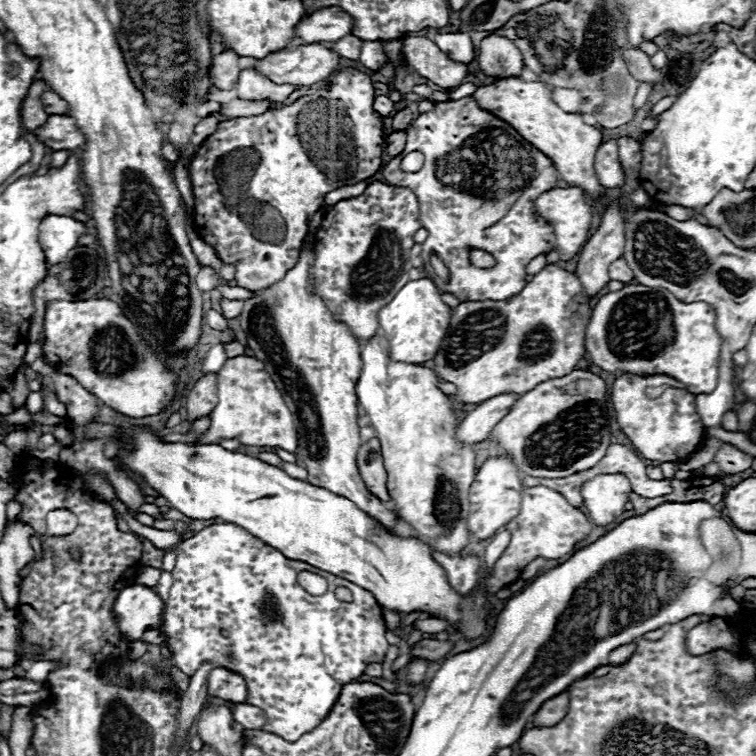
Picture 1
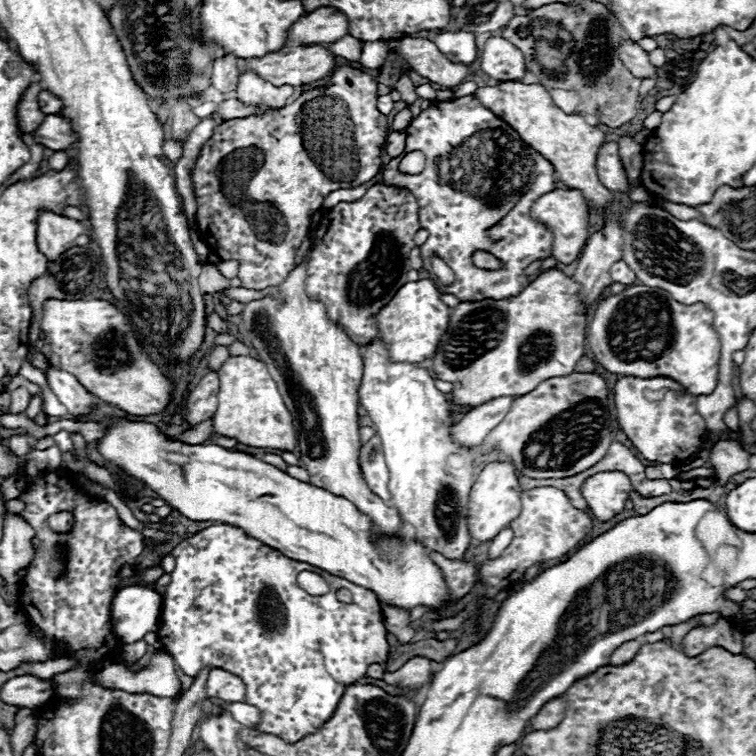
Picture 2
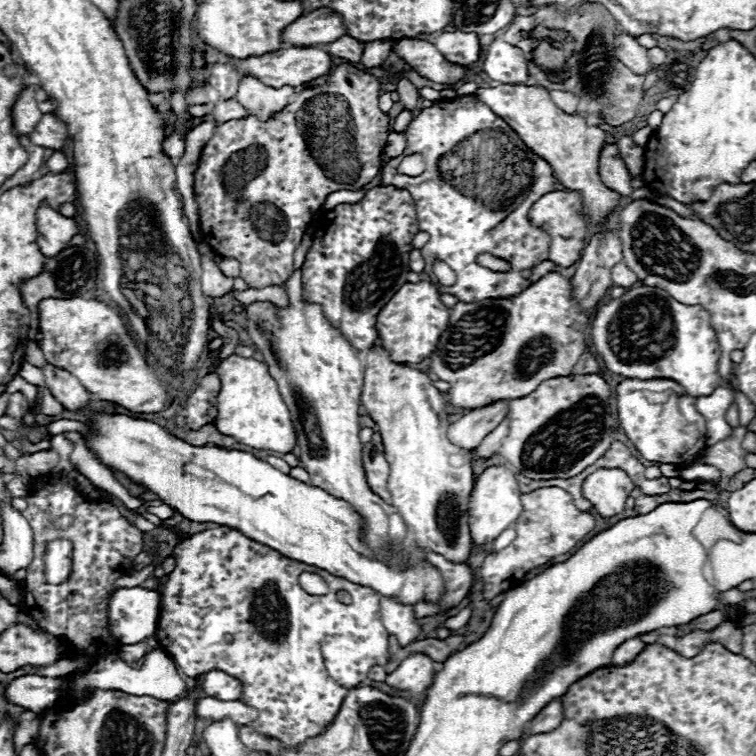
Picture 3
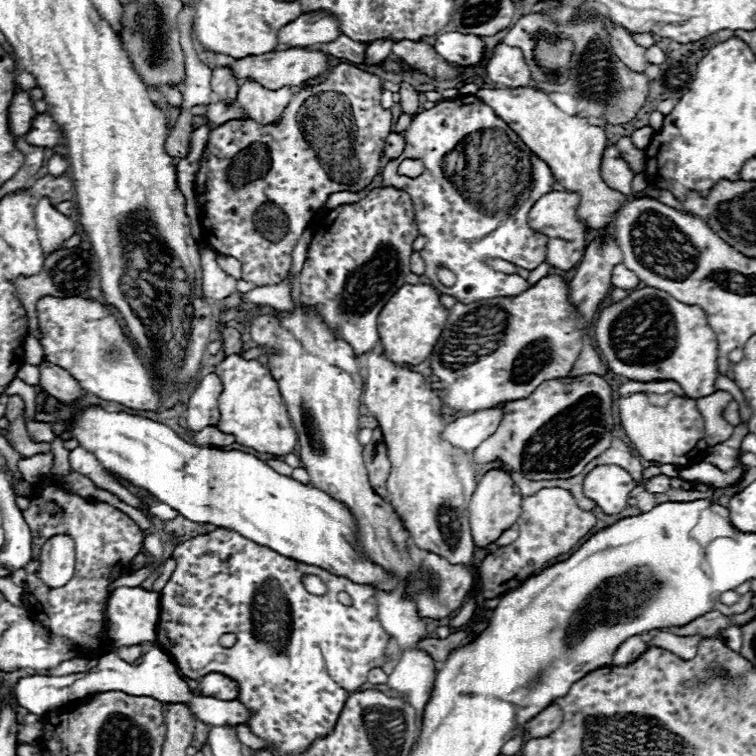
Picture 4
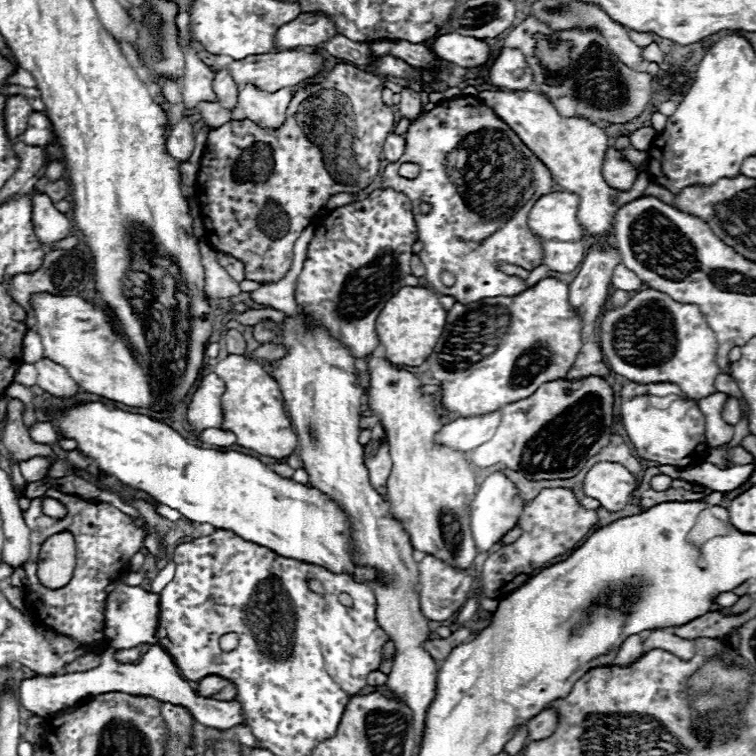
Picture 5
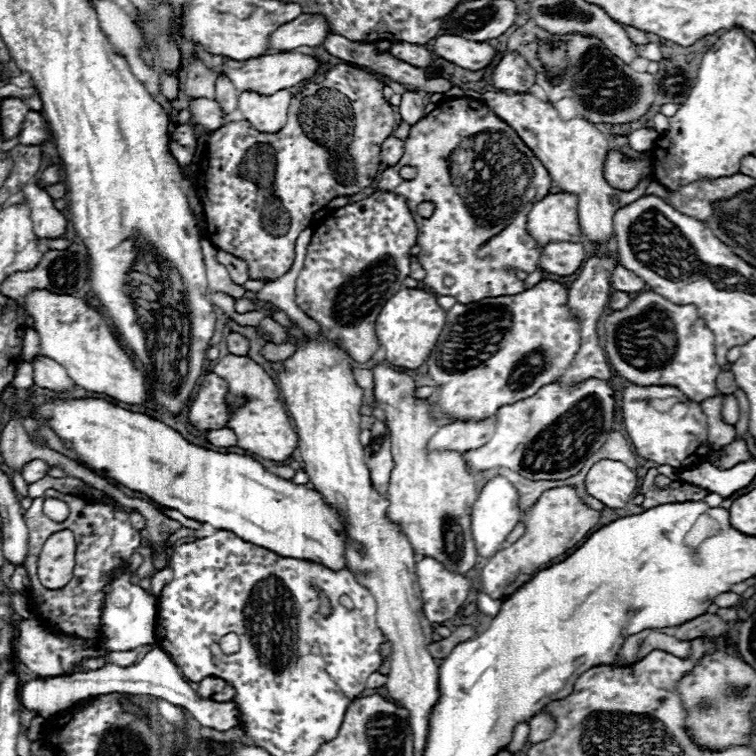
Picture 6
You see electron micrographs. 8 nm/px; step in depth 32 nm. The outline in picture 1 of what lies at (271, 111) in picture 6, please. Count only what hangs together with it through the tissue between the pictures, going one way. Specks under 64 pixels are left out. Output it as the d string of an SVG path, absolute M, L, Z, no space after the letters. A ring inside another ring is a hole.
M246 68L240 72L240 78L236 82L238 98L242 100L284 100L294 92L294 86L290 84L274 84L266 76L262 76L256 68Z

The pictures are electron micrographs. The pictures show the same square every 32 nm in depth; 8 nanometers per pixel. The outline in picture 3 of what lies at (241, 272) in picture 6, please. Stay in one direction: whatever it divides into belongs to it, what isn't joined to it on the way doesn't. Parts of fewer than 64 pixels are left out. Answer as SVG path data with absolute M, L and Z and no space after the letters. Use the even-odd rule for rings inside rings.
M218 256L218 258L216 258L216 264L218 264L218 268L222 270L224 276L228 276L228 278L238 278L238 274L240 274L240 262L238 262L238 260Z

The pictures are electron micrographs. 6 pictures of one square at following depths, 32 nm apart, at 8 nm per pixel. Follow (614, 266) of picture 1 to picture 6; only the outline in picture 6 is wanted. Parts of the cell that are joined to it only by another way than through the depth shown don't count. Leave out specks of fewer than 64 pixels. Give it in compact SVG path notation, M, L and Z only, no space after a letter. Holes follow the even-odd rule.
M618 264L612 272L612 288L634 294L634 292L640 292L644 288L644 282L634 272L630 272L630 270L626 270L624 266Z

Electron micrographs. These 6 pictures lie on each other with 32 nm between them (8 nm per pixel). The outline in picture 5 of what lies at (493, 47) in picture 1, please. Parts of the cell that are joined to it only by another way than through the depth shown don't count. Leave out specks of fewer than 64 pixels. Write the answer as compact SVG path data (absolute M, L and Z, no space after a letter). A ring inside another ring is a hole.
M500 48L490 62L490 80L494 86L508 90L526 90L534 82L532 70L516 48Z

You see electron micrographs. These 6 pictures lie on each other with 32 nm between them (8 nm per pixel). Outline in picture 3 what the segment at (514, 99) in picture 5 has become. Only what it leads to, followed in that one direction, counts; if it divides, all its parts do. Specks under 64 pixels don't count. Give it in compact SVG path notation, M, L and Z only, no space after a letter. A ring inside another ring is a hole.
M500 84L496 88L478 88L476 96L494 112L498 114L504 122L508 122L508 126L512 130L516 130L516 134L526 142L526 146L530 146L538 156L542 156L554 170L554 176L558 178L560 184L564 184L568 190L578 190L584 198L584 212L588 216L588 220L592 224L604 222L606 216L612 212L612 208L618 204L620 194L612 192L610 188L606 188L598 176L598 156L602 146L606 144L606 134L604 130L600 130L598 126L588 126L586 120L582 116L576 114L566 114L562 112L552 100L546 88L542 86L526 86L526 84Z

